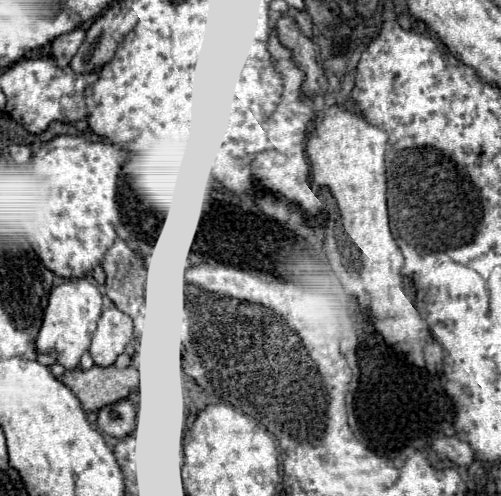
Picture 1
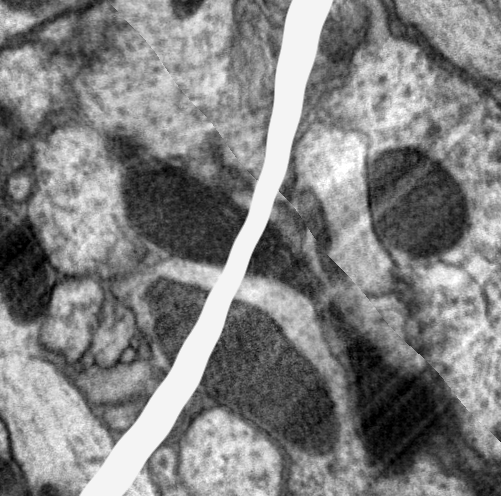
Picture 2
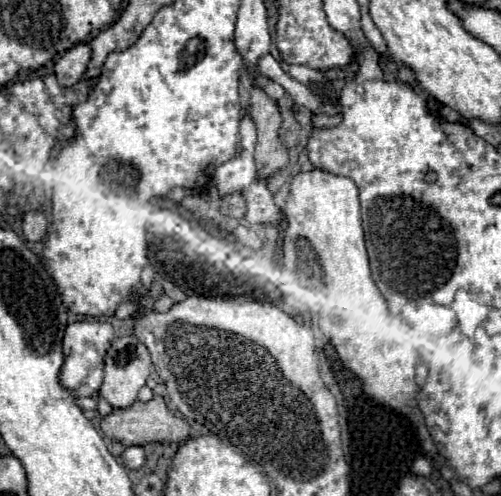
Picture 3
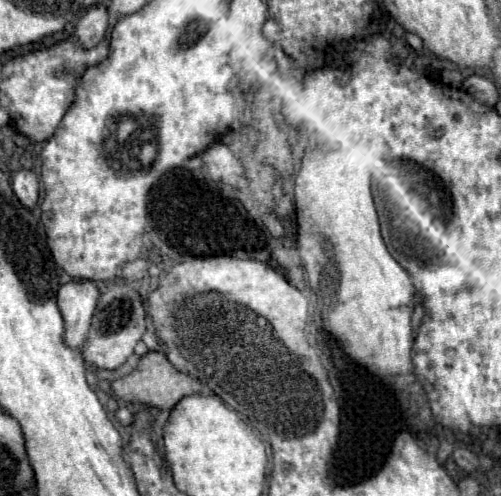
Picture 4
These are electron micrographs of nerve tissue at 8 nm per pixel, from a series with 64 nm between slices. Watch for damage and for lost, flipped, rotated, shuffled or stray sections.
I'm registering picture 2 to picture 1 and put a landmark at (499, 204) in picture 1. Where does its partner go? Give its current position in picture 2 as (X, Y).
(483, 206)

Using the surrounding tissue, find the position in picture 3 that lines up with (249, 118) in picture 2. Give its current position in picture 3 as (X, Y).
(262, 170)

